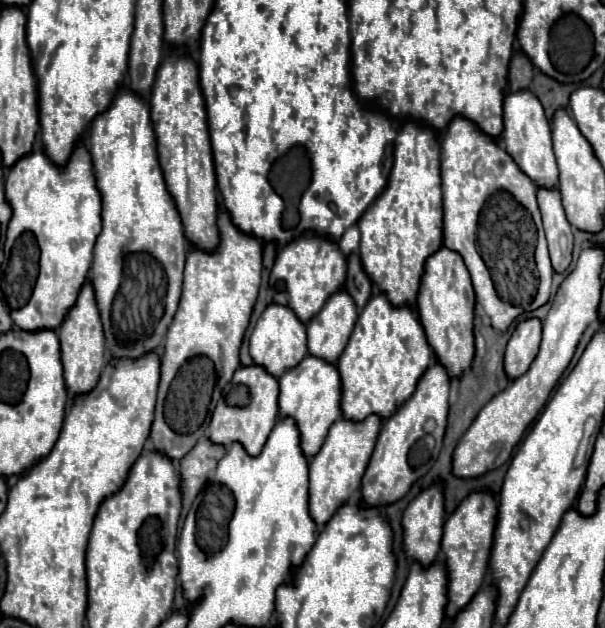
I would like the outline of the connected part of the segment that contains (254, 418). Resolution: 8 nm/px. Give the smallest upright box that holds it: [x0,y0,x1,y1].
[209,364,279,456]

